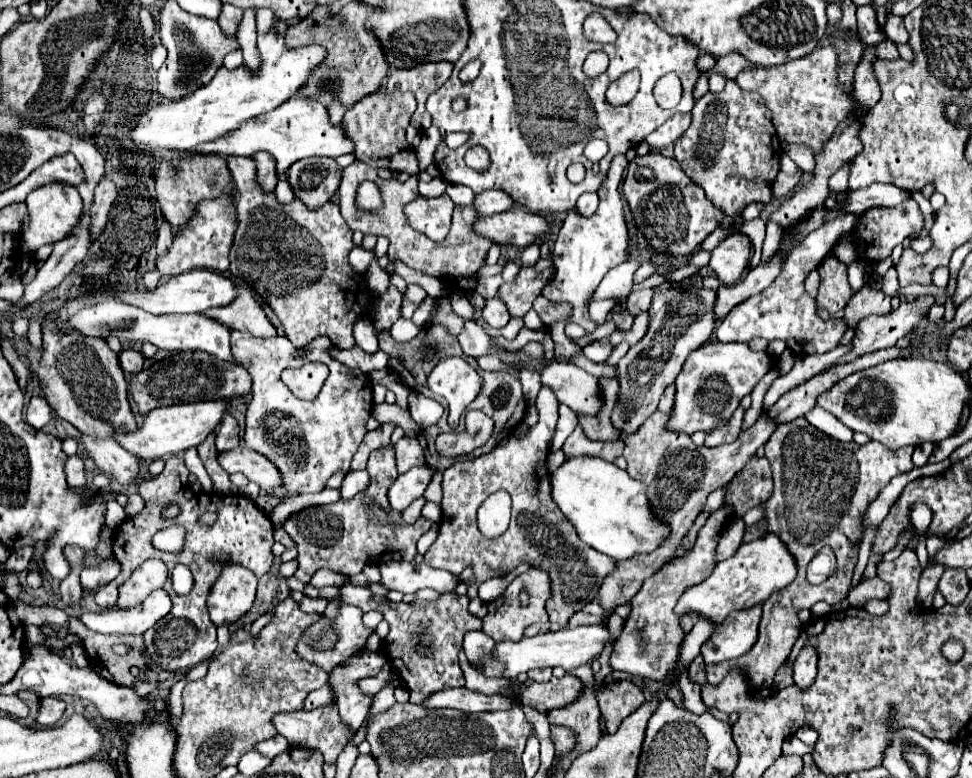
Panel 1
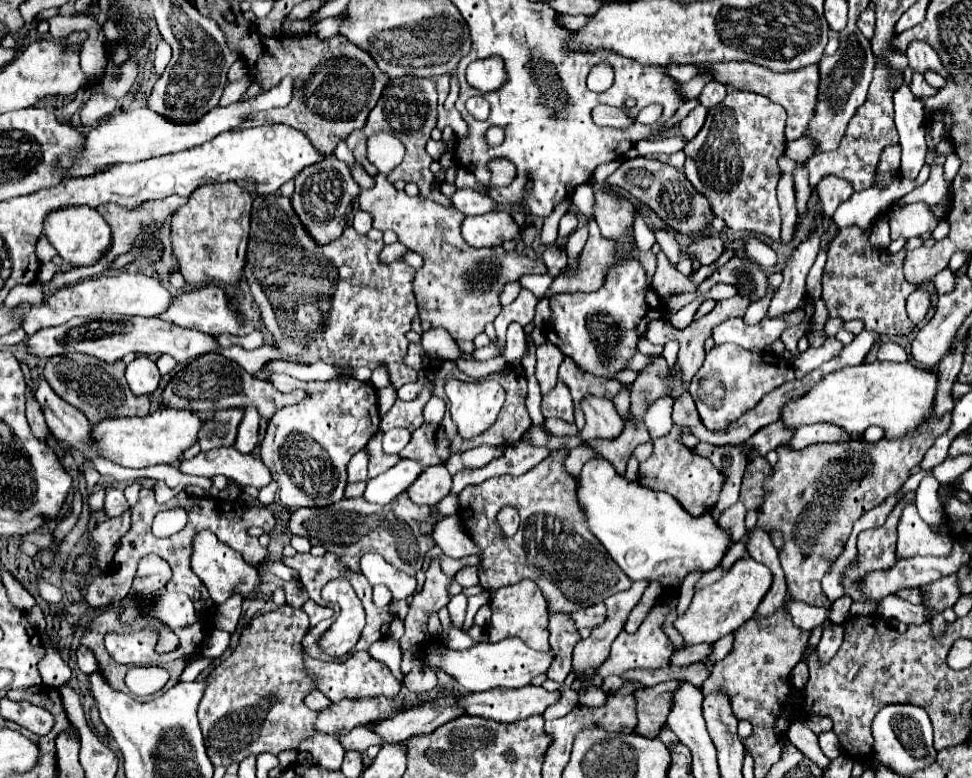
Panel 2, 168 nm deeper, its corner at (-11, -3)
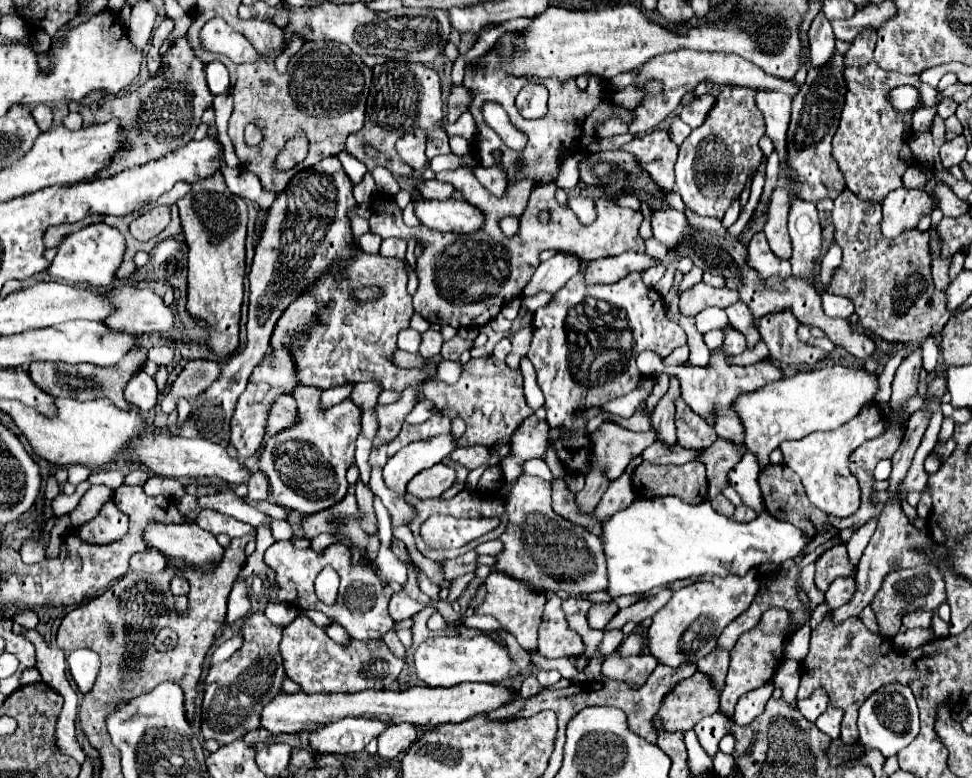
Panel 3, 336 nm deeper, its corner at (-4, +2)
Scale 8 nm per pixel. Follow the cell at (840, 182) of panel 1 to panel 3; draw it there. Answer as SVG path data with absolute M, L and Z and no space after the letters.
M865 28L853 42L851 48L845 54L845 80L847 80L847 96L845 96L845 106L841 112L841 122L837 128L837 134L833 136L833 160L837 162L839 170L843 172L845 180L847 180L847 188L861 200L875 200L881 202L891 190L901 186L901 176L907 170L907 166L913 162L907 138L903 138L903 120L911 120L911 118L901 118L887 102L887 94L901 84L911 84L911 86L919 86L919 78L917 76L905 76L899 72L885 72L881 70L875 60L873 60L873 50L875 50L875 42L877 42L877 32L873 28Z

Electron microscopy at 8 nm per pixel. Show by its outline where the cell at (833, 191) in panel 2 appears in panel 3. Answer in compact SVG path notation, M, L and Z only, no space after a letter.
M849 188L835 198L835 208L831 210L835 226L835 242L843 250L843 262L835 270L827 292L847 296L855 304L855 314L859 316L859 330L867 334L877 334L889 342L919 342L927 336L939 336L951 312L945 306L945 292L935 290L931 280L931 258L929 258L929 232L909 230L897 238L885 238L879 230L881 204L859 200Z

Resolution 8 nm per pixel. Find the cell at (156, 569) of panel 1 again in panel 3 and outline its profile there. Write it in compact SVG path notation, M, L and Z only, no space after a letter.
M145 550L145 552L137 552L133 554L133 558L129 560L131 570L135 572L147 572L147 574L159 574L165 568L165 556L159 550Z

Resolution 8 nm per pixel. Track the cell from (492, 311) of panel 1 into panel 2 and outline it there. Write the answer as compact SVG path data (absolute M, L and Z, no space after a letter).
M510 323L506 337L508 339L506 339L506 347L504 347L504 359L508 363L520 363L528 351L528 341L526 341L522 327L518 323Z

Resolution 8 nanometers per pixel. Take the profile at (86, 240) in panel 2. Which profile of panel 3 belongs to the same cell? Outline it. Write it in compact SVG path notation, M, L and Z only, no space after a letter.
M97 222L91 226L85 226L77 232L67 234L61 244L57 246L57 256L53 258L53 262L49 264L47 272L51 276L63 278L71 284L89 284L89 286L107 286L113 278L115 268L119 268L121 260L123 260L123 252L125 252L125 238L123 234L113 228L107 226L105 222Z

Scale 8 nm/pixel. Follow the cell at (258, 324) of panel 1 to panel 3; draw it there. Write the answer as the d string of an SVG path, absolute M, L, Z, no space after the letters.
M119 286L109 292L109 298L117 304L117 312L111 314L105 324L113 330L165 334L175 328L175 314L171 306L167 306L163 298L151 290Z

